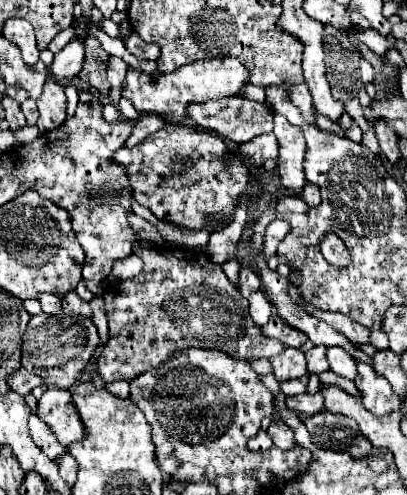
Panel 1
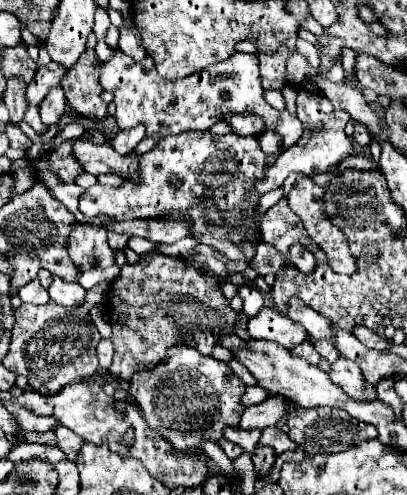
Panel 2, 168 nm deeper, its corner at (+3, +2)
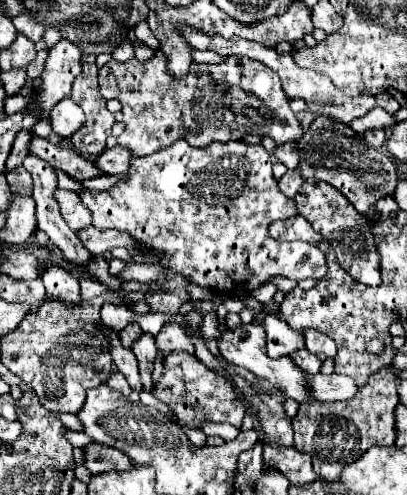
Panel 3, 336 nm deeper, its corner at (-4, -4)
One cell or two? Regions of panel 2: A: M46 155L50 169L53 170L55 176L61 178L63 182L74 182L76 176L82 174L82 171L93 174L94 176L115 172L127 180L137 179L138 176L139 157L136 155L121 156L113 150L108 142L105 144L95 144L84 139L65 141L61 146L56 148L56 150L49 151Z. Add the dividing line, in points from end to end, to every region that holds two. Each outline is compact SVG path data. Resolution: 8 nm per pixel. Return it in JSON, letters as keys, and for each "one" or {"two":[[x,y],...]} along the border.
{"A":{"two":[[71,141],[71,154],[83,170]]}}

